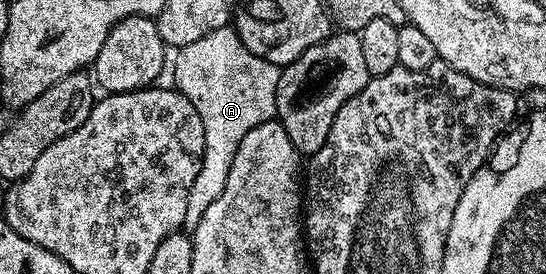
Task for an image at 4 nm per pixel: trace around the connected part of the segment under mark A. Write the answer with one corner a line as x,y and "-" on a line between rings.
232,27
210,31
210,35
202,35
202,39
194,43
179,46
177,53
180,54
176,62
170,65
170,73
172,69
172,77
176,80
174,87
194,103
194,111
198,111
206,131
202,167
198,167
198,175
188,188
183,228
191,231
198,227
206,207
222,195
238,143
242,143
254,127
276,117
276,88
282,69
250,52

